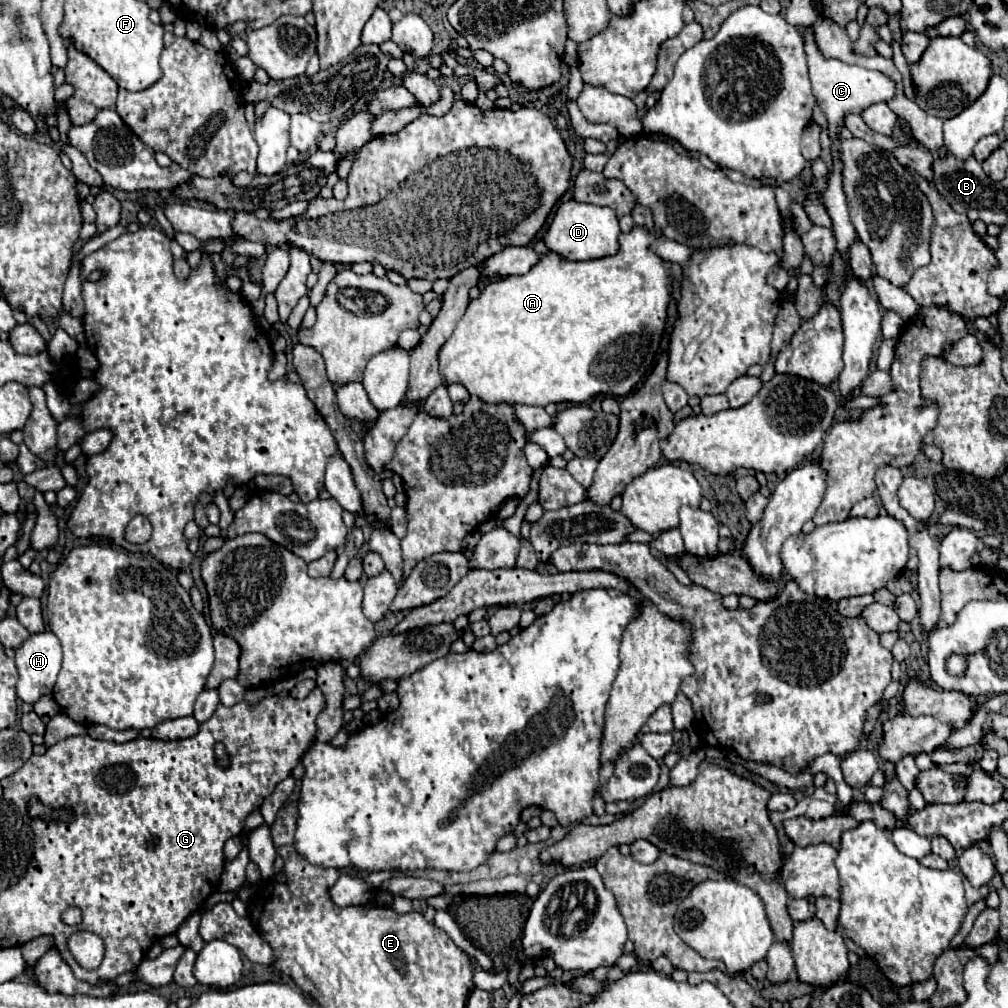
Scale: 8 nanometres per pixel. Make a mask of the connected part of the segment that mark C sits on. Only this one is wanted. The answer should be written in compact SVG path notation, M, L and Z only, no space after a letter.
M812 28L806 30L804 34L804 52L806 52L806 60L808 60L808 68L810 68L810 80L812 80L812 90L816 96L816 102L820 104L822 112L828 118L828 126L838 134L840 126L842 126L842 118L848 112L862 112L864 108L878 104L878 102L886 102L894 96L894 80L890 76L884 76L882 72L874 72L874 70L866 70L862 66L850 66L844 64L840 60L826 60L822 58L820 50L814 44L814 36L812 36Z

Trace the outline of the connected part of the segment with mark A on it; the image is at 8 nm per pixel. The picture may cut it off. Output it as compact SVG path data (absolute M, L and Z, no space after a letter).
M634 226L632 232L620 234L618 244L620 250L614 256L604 256L596 260L586 260L586 262L570 262L570 260L560 260L558 254L550 252L538 260L530 268L528 274L522 276L508 276L500 280L490 280L480 296L476 300L470 300L466 314L454 328L450 340L442 346L440 350L440 372L444 384L458 382L466 386L470 394L476 394L484 402L508 402L508 404L532 404L532 406L546 406L550 402L590 402L596 396L626 396L634 390L636 384L640 384L654 368L654 362L660 354L662 340L664 340L664 330L668 322L668 306L672 298L672 278L668 274L668 268L664 266L664 260L652 252L652 244L658 240L658 232L646 230L642 226Z

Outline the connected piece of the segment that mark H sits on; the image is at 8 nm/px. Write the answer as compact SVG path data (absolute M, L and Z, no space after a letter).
M46 630L32 634L16 650L18 684L16 694L22 702L36 704L42 696L52 694L62 668L62 648L58 638Z

